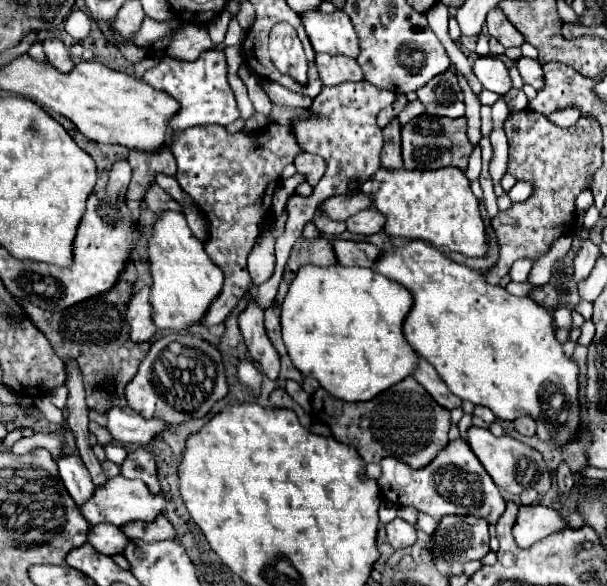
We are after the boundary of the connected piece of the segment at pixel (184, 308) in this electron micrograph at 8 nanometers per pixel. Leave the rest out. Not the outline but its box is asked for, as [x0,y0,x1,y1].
[147,210,223,330]

